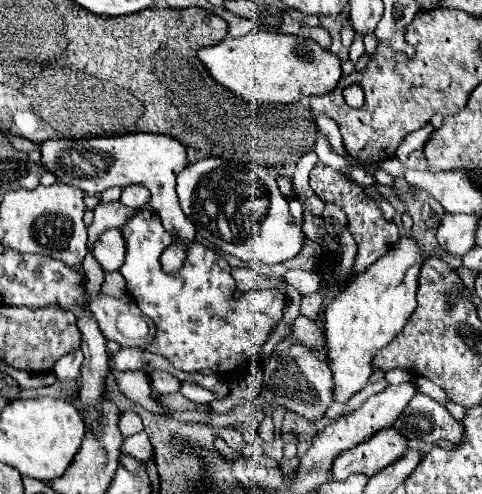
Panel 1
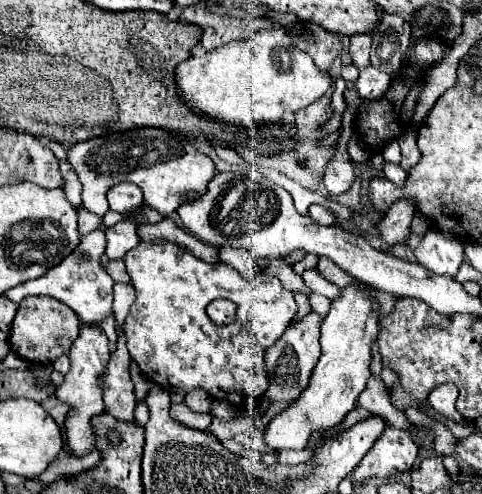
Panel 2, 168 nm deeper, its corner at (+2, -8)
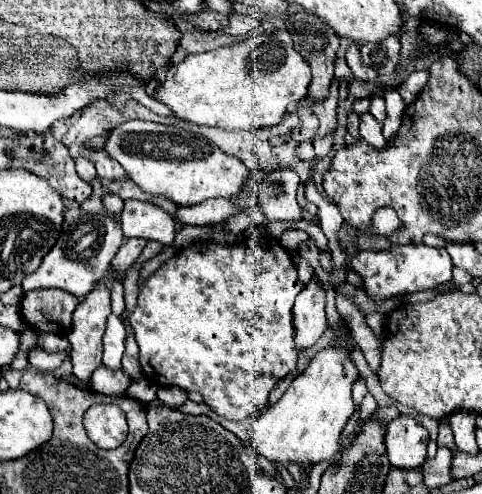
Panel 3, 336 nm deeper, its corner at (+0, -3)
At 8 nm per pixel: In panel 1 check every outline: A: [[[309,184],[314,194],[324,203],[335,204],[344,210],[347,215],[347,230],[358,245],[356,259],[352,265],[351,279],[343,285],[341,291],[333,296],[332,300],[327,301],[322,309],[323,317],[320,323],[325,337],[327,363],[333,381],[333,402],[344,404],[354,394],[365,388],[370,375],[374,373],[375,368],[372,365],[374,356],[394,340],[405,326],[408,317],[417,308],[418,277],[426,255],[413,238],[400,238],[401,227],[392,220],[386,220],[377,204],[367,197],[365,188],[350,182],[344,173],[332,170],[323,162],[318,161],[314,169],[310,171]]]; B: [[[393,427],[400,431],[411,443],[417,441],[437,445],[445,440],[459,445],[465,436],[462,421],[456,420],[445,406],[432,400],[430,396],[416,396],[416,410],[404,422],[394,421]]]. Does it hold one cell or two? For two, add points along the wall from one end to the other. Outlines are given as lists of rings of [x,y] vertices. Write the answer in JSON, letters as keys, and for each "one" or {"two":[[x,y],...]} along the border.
{"A":{"two":[[399,237],[369,266],[351,277]]},"B":"one"}

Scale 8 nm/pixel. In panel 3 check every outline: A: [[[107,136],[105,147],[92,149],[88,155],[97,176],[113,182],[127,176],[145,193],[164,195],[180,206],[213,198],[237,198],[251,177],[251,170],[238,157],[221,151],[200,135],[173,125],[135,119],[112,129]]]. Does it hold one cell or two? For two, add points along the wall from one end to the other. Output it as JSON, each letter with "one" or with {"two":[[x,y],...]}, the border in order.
{"A":{"two":[[103,148],[122,167],[126,175]]}}

